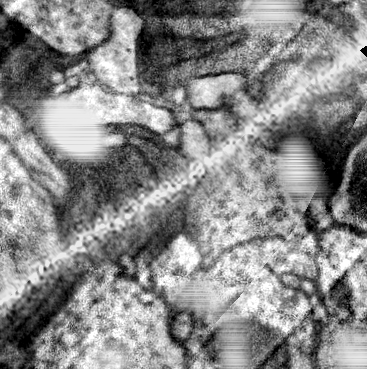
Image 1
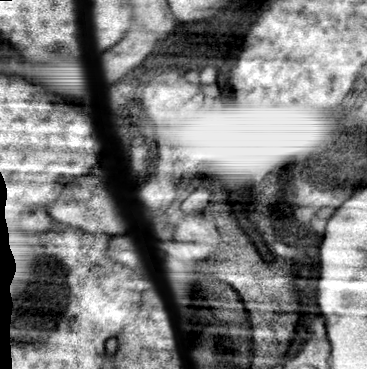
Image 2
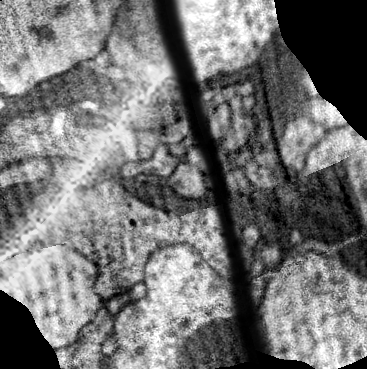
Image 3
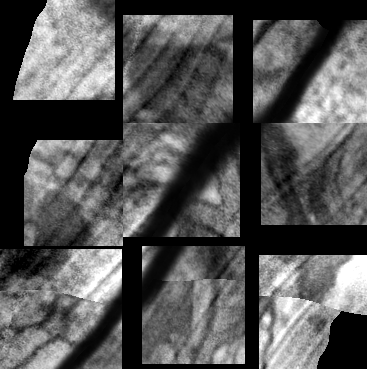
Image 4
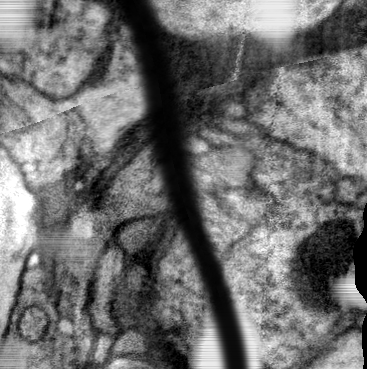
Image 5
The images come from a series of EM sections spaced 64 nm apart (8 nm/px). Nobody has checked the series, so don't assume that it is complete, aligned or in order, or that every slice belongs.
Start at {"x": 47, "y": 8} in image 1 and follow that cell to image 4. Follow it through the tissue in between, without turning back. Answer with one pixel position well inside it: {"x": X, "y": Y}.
{"x": 359, "y": 98}

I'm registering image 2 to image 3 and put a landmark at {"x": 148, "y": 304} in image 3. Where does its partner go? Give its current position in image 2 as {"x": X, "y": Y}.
{"x": 99, "y": 342}

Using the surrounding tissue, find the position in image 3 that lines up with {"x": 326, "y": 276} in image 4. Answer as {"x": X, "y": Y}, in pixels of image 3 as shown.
{"x": 52, "y": 87}

